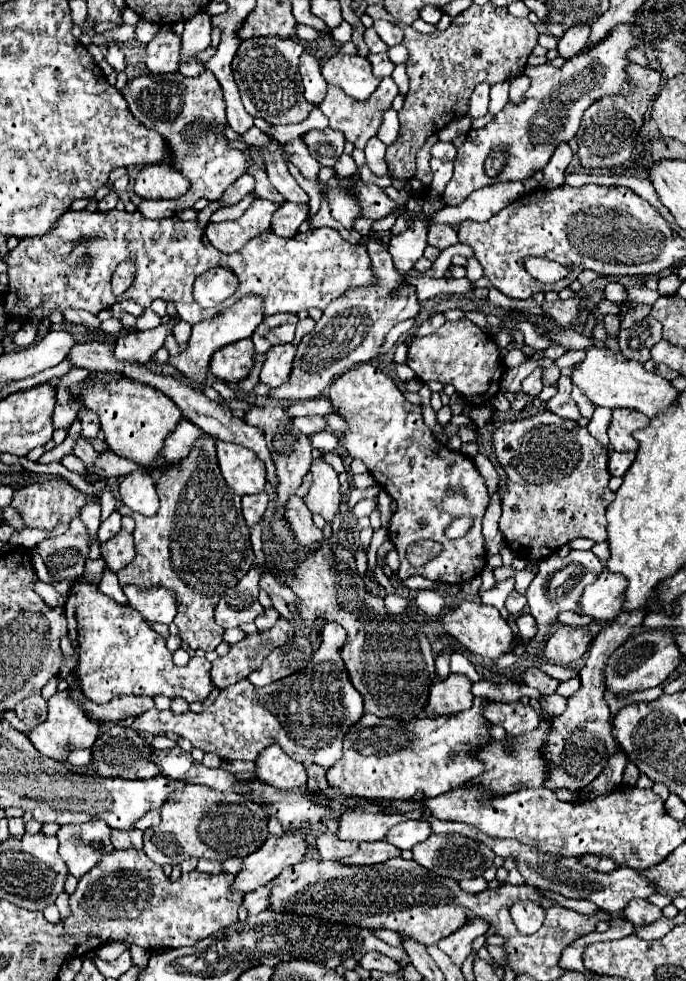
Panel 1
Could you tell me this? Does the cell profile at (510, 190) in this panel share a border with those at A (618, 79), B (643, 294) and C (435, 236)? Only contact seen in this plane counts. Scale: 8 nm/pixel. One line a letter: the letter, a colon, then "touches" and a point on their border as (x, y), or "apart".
A: touches (481, 188)
B: apart
C: touches (442, 222)

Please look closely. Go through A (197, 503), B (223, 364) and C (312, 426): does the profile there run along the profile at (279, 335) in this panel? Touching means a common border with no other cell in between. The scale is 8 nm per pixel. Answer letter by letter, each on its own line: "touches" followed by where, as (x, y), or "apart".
A: apart
B: touches (254, 346)
C: apart

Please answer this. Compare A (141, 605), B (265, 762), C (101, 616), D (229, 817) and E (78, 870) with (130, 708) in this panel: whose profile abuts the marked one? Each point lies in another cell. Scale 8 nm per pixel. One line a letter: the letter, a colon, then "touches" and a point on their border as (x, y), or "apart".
A: apart
B: apart
C: touches (112, 698)
D: apart
E: apart

